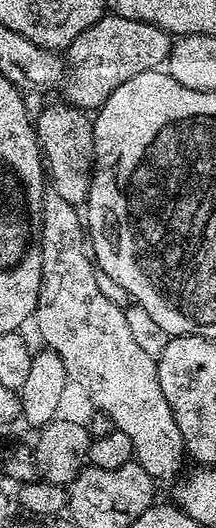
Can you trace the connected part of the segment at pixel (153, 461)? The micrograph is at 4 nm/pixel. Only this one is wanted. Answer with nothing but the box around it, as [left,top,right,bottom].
[33,190,185,481]

